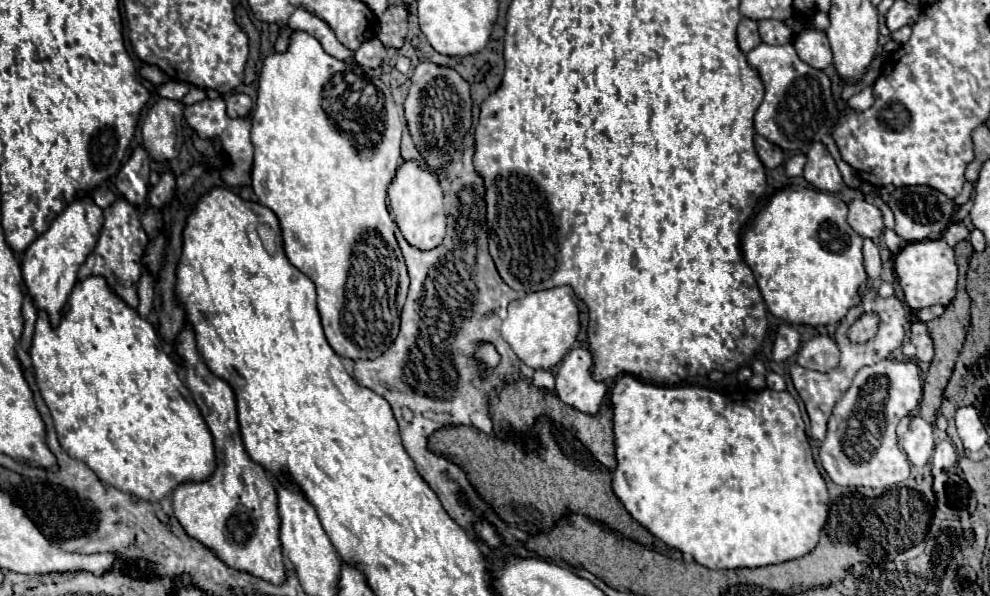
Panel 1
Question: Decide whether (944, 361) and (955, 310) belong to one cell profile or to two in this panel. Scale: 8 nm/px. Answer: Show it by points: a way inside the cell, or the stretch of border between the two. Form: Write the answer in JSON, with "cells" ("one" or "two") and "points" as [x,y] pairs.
{"cells":"one","points":[[949,336]]}

